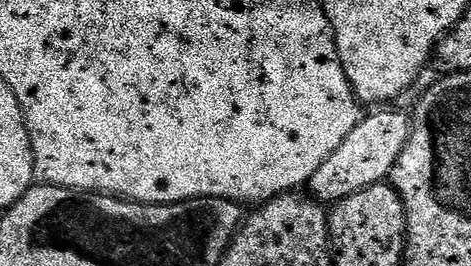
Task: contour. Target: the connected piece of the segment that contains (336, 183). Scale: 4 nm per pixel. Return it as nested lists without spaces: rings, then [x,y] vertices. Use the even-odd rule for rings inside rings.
[[[378,108],[375,114],[367,113],[362,121],[344,136],[344,144],[316,168],[314,175],[310,177],[308,190],[319,203],[333,204],[360,192],[364,188],[372,188],[385,183],[389,179],[396,160],[400,160],[400,152],[410,139],[410,127],[412,118],[409,113],[401,109]],[[406,113],[406,114],[401,114]],[[314,194],[315,195],[314,195]]]

